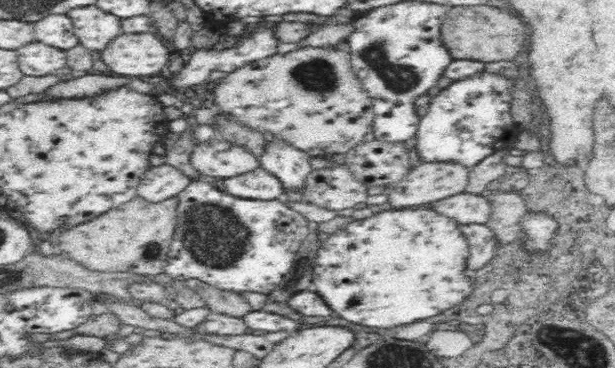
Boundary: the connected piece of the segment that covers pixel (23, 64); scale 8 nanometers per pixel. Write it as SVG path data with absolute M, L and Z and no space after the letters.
M41 42L26 43L17 50L20 70L28 76L46 76L66 66L63 50Z

